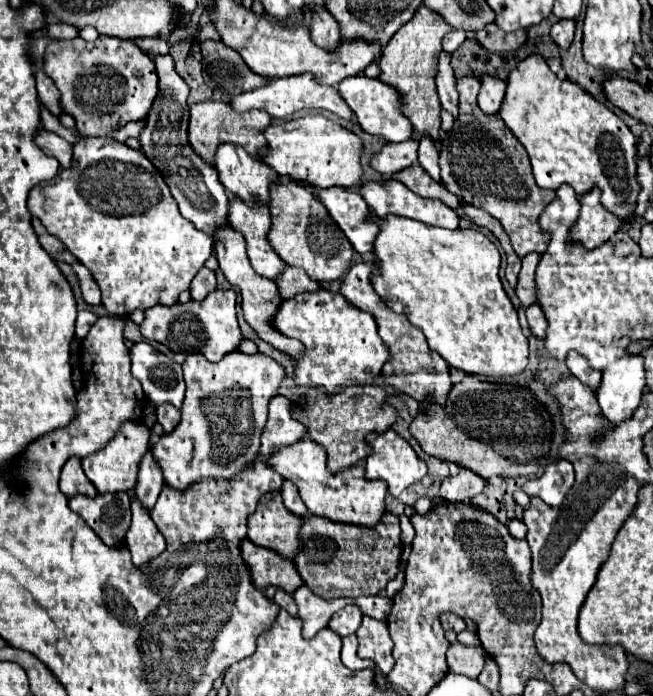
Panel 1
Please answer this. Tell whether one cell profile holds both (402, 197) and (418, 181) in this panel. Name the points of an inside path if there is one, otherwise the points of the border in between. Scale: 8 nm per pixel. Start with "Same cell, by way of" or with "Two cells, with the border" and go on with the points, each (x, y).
Two cells, with the border (391, 178), (401, 182), (406, 188), (412, 190), (414, 194), (418, 194), (422, 198), (431, 198), (433, 201), (443, 202), (446, 206), (456, 211)

